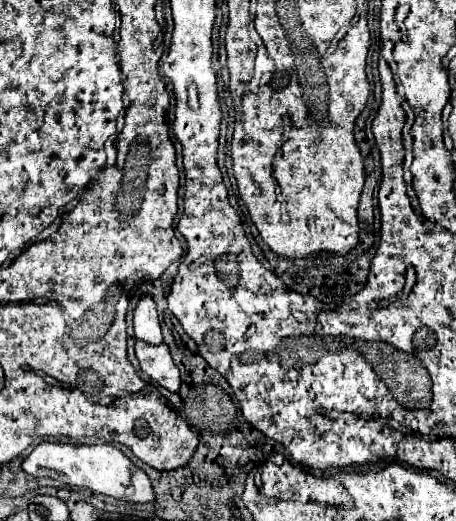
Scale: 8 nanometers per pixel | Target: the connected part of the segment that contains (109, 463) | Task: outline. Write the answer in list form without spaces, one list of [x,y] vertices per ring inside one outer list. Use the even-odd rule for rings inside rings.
[[[43,442],[35,446],[35,450],[25,458],[23,470],[31,476],[53,478],[65,486],[87,488],[95,494],[107,494],[123,502],[133,502],[133,504],[155,502],[155,492],[149,476],[139,466],[135,466],[119,448],[111,444],[71,446],[71,444]]]

